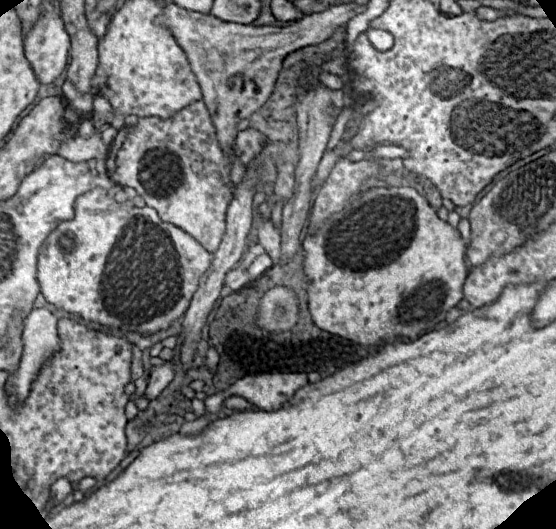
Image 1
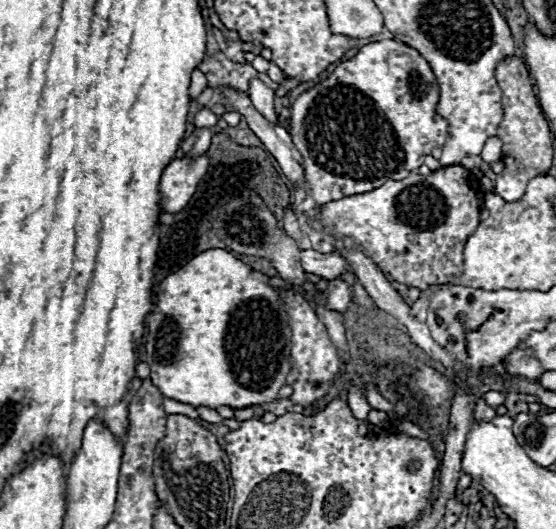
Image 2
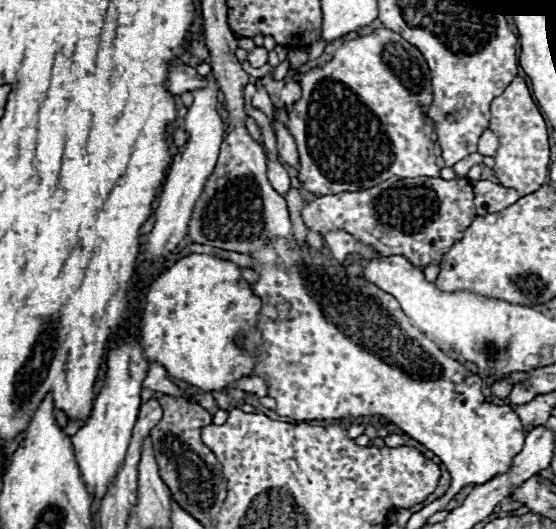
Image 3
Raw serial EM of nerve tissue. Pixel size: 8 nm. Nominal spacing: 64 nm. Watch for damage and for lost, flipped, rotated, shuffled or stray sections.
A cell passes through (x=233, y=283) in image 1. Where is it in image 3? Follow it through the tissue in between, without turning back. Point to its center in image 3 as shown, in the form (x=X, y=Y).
(x=363, y=118)

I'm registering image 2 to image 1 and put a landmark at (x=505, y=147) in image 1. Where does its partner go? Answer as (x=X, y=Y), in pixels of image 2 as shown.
(x=253, y=507)

